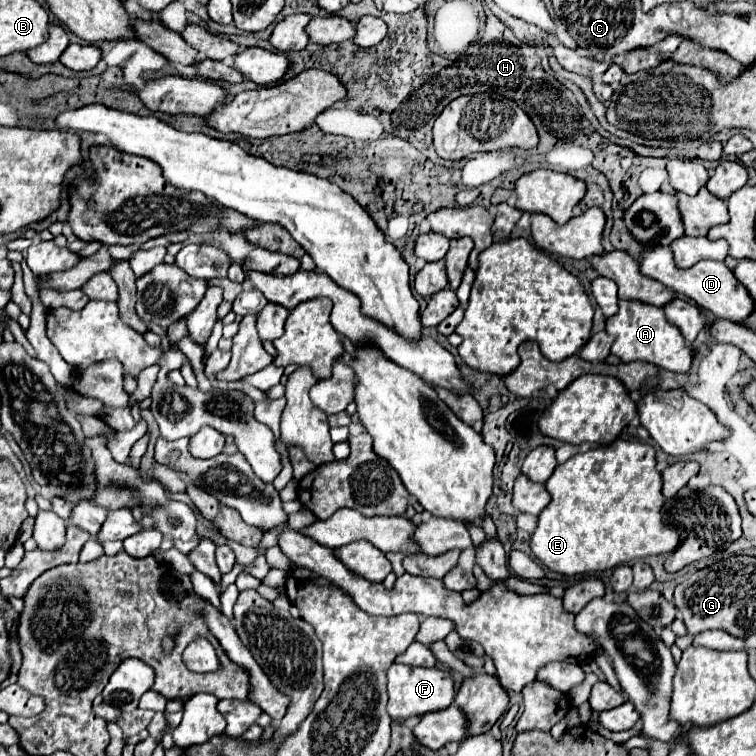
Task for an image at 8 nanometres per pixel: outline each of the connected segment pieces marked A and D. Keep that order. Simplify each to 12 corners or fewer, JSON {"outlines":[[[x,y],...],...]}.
{"outlines":[[[619,301],[605,331],[623,363],[687,373],[691,349],[659,307]],[[645,245],[639,271],[717,319],[743,321],[753,299],[723,261],[679,269]]]}

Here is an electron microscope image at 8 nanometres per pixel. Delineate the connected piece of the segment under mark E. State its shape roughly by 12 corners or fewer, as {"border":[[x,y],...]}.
{"border":[[651,445],[573,455],[531,551],[563,575],[669,553]]}

